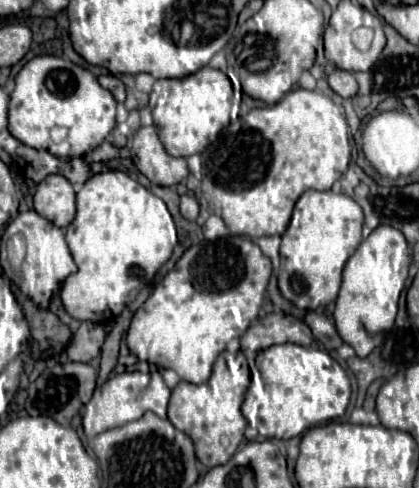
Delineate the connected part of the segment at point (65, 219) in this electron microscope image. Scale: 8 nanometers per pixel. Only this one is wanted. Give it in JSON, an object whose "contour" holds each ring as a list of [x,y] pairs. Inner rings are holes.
{"contour":[[[61,174],[47,176],[33,196],[35,210],[59,228],[67,228],[75,218],[75,188]]]}

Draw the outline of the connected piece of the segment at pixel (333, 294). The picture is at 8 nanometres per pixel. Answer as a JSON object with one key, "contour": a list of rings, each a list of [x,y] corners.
{"contour":[[[307,190],[295,204],[289,228],[281,236],[281,266],[279,266],[279,290],[283,298],[303,310],[317,310],[319,304],[327,306],[337,298],[341,286],[341,272],[349,256],[361,242],[363,210],[345,196],[331,190]]]}

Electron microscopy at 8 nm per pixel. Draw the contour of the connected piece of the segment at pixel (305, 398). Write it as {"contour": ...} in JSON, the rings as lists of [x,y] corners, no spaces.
{"contour":[[[279,344],[279,346],[271,346],[267,350],[263,350],[257,356],[256,366],[259,368],[257,373],[253,374],[249,369],[249,386],[241,394],[243,403],[240,410],[247,420],[247,427],[253,426],[258,430],[260,436],[270,438],[265,440],[273,442],[281,450],[281,454],[285,456],[287,467],[295,467],[299,455],[299,436],[311,426],[327,424],[327,422],[341,418],[345,414],[347,404],[349,404],[349,396],[351,396],[349,378],[347,378],[345,370],[333,360],[333,356],[327,350],[319,350],[319,348],[311,348],[311,346],[299,346],[299,344]]]}

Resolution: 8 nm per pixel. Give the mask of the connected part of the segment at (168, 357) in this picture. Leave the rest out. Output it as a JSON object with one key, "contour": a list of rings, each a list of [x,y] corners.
{"contour":[[[229,236],[221,240],[203,240],[185,250],[177,260],[175,268],[155,286],[145,304],[135,312],[131,326],[127,330],[127,346],[140,361],[157,364],[161,368],[171,368],[181,380],[191,384],[201,384],[211,376],[211,366],[215,358],[225,350],[227,342],[239,338],[249,324],[257,318],[263,304],[265,288],[271,276],[271,260],[263,256],[257,244],[249,238]]]}

